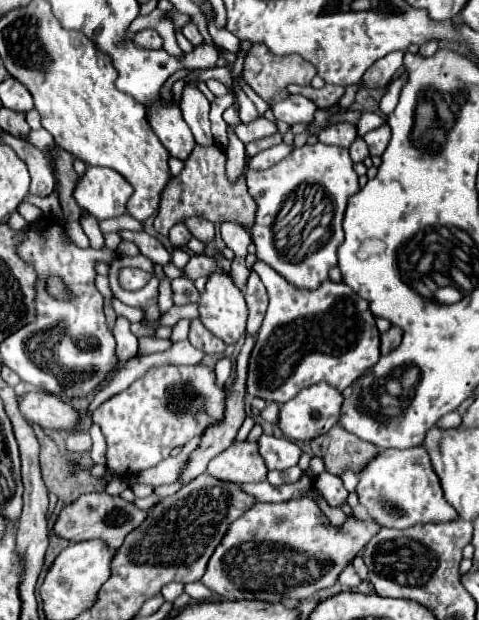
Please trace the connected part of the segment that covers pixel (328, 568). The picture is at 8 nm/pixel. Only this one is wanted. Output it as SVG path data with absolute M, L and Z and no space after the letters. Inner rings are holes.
M294 496L282 504L256 502L238 522L232 522L208 562L202 584L226 600L300 602L322 588L334 586L344 566L366 550L366 542L380 528L372 518L356 516L348 516L340 528L332 526L310 496Z

